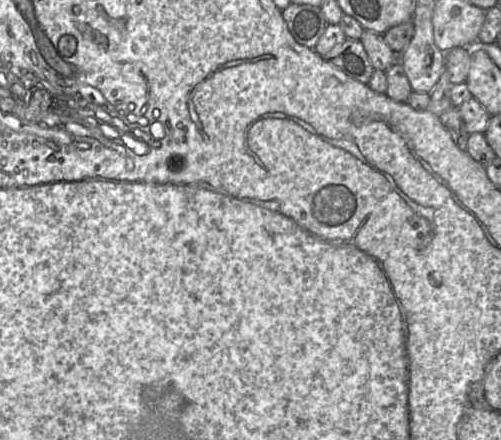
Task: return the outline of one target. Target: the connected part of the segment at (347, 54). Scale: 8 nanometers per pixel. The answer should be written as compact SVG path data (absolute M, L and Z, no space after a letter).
M346 38L343 43L322 58L350 78L363 84L369 83L375 70L361 40Z

